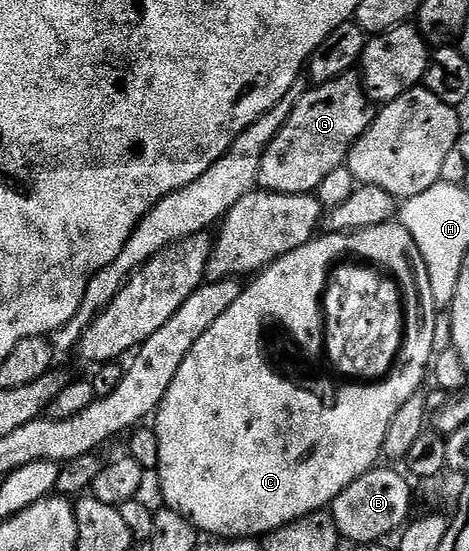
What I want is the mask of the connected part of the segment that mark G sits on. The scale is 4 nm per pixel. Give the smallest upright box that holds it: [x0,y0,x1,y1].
[255,76,371,193]

